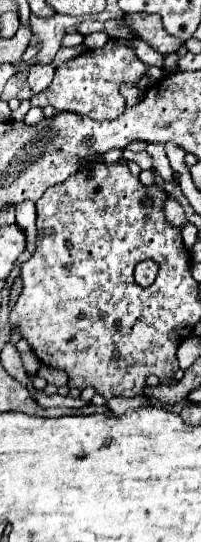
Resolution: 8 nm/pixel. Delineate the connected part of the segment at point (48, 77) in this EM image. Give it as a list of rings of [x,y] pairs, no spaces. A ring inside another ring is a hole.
[[[52,64],[46,66],[32,66],[29,70],[28,83],[34,94],[46,89],[53,80],[55,67]]]

